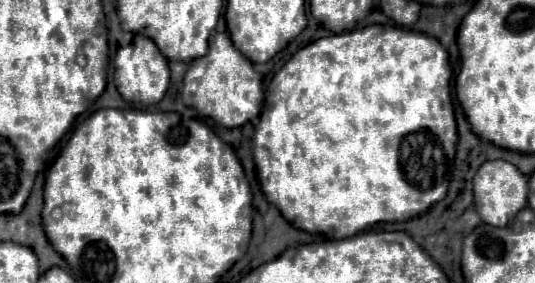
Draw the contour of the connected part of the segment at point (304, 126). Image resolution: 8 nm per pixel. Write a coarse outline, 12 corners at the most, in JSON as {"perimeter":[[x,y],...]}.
{"perimeter":[[368,25],[272,79],[266,199],[306,233],[422,215],[458,141],[438,39]]}

